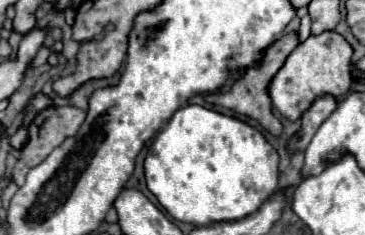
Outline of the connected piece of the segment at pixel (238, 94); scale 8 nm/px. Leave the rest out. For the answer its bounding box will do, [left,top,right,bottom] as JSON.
[205,33,299,135]

